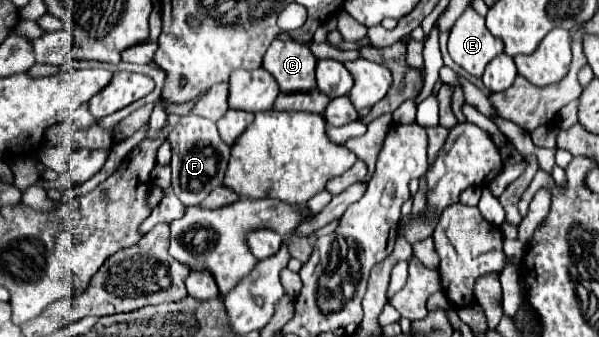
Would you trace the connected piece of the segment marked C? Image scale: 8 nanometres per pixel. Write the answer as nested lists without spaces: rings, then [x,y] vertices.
[[[274,39],[264,55],[262,67],[276,79],[282,93],[300,93],[316,87],[316,57],[308,45]]]

